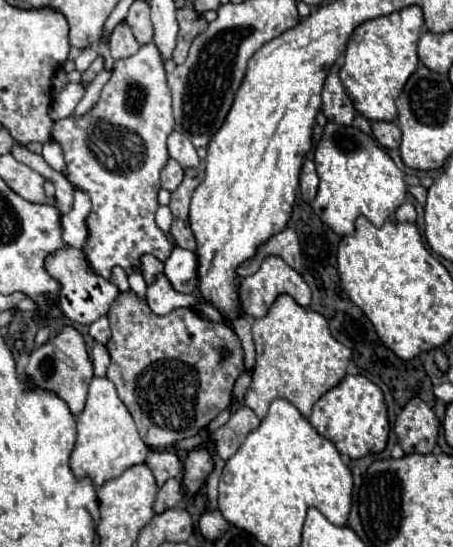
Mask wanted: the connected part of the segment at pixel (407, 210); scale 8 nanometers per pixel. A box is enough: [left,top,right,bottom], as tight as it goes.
[395,202,415,222]

